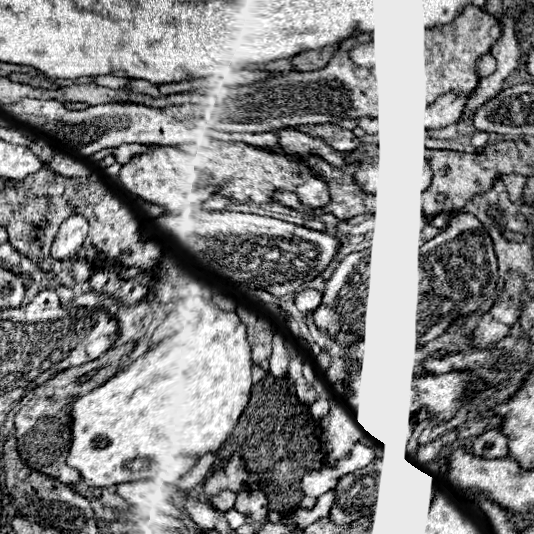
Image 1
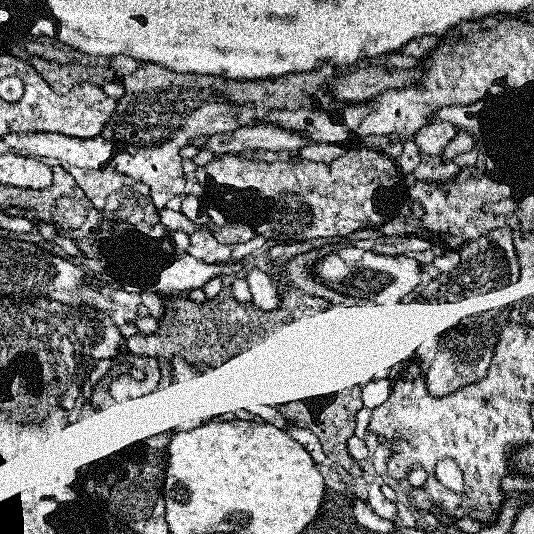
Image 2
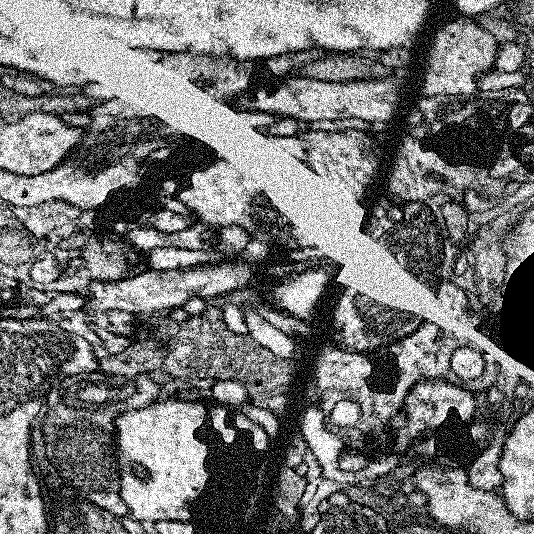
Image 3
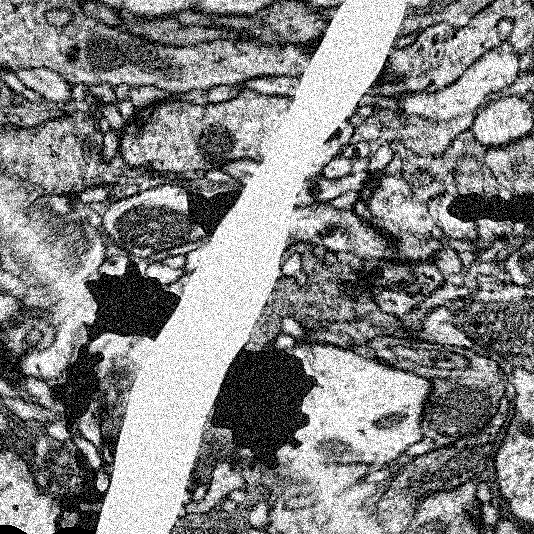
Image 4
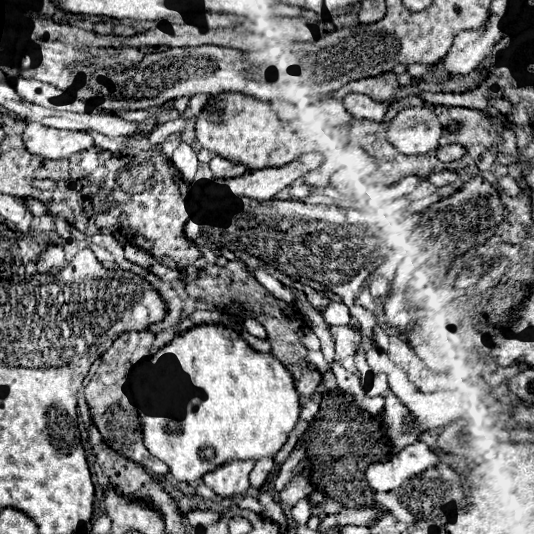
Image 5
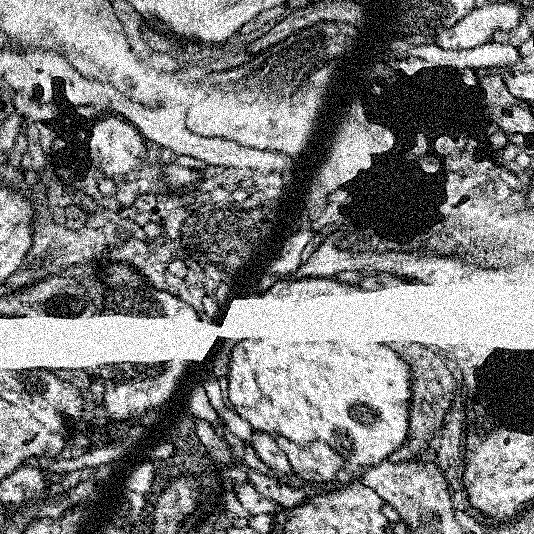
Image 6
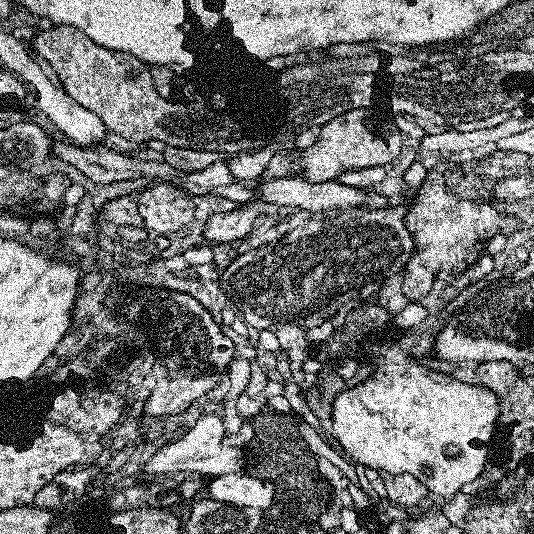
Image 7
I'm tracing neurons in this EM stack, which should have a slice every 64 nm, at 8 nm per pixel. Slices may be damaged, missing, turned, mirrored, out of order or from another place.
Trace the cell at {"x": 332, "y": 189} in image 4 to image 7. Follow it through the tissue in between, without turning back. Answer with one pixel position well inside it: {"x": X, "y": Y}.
{"x": 325, "y": 198}

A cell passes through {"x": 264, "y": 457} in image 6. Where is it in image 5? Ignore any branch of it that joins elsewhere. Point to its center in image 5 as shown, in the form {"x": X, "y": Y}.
{"x": 257, "y": 477}

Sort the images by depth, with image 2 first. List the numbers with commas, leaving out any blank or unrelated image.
2, 3, 4, 1, 5, 7, 6

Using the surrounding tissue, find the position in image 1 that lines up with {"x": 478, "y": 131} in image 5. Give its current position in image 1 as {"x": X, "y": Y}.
{"x": 466, "y": 174}

